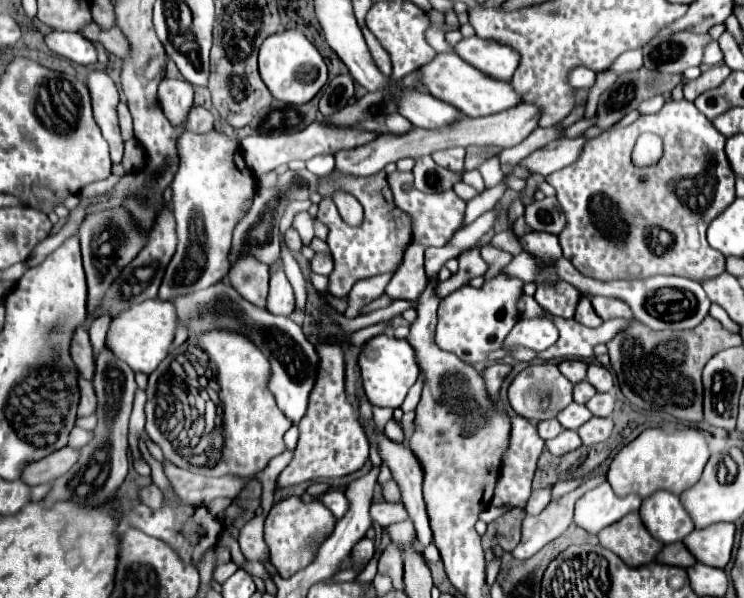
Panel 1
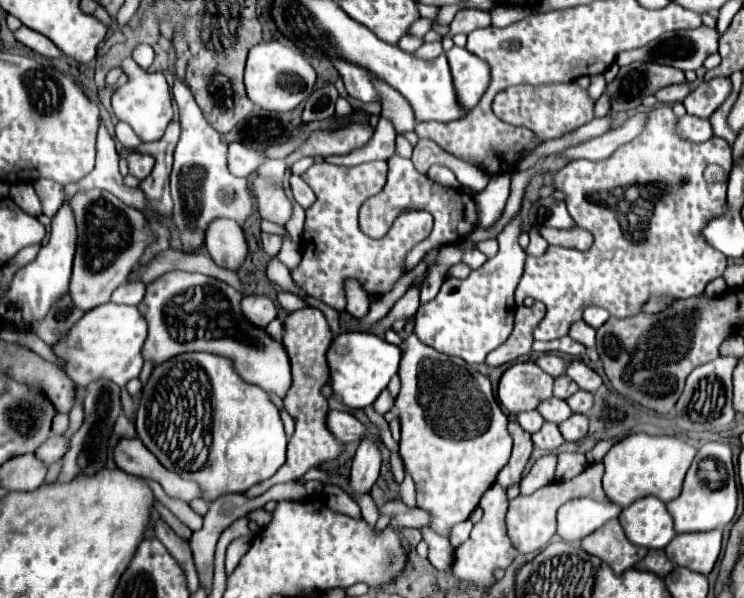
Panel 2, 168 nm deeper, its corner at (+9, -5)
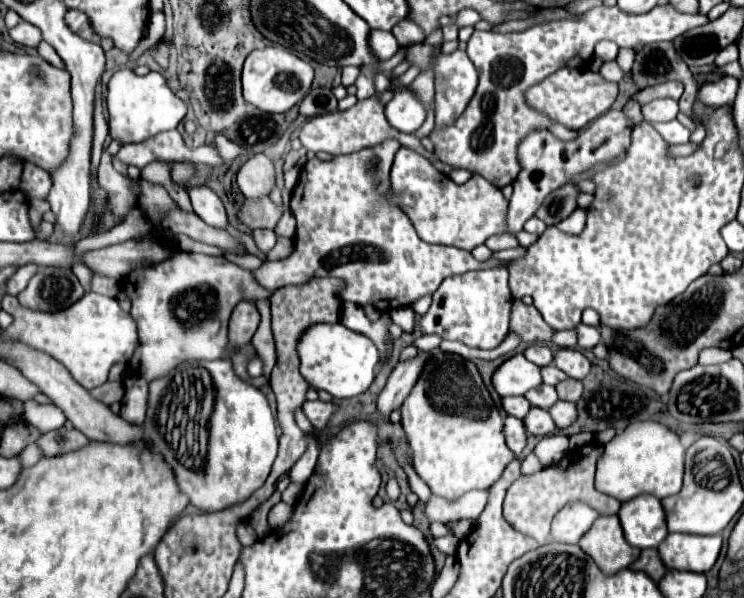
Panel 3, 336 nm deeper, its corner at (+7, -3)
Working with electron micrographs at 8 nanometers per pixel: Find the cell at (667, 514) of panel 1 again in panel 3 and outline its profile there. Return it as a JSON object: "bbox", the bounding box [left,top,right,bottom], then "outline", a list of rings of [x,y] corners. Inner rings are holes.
{"bbox":[618,494,668,548],"outline":[[[642,494],[624,502],[618,518],[630,546],[658,548],[660,542],[668,536],[666,514],[662,502],[656,496]]]}

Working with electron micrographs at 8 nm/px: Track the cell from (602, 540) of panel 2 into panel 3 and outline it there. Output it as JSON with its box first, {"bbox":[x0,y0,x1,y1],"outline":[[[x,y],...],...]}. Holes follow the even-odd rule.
{"bbox":[578,516,640,574],"outline":[[[600,516],[578,546],[594,558],[606,574],[628,568],[640,556],[640,550],[626,542],[618,516]]]}

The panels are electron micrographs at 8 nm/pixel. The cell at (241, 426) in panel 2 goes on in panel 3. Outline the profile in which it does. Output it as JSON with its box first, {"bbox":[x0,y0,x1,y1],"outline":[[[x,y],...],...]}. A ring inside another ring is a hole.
{"bbox":[180,360,278,510],"outline":[[[230,360],[206,362],[214,376],[215,403],[210,417],[206,468],[194,476],[194,488],[180,488],[198,510],[226,510],[258,490],[278,456],[276,420],[262,390],[236,376]]]}

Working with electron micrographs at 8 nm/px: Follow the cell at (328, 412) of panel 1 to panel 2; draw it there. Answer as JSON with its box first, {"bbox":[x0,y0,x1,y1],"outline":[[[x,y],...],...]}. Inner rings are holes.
{"bbox":[244,306,344,498],"outline":[[[306,306],[306,308],[290,312],[284,320],[284,340],[282,342],[284,342],[284,348],[288,350],[288,358],[292,362],[292,386],[288,388],[288,398],[282,398],[282,402],[284,402],[284,408],[288,410],[288,414],[294,418],[296,430],[294,430],[292,438],[288,440],[286,462],[278,468],[278,472],[272,478],[246,490],[244,492],[246,498],[256,498],[256,496],[264,494],[268,488],[272,488],[274,484],[298,480],[312,466],[324,464],[326,460],[336,458],[344,450],[344,444],[340,444],[326,428],[328,404],[326,404],[326,398],[320,394],[320,388],[328,382],[326,350],[332,342],[332,330],[326,322],[326,316],[314,306]]]}

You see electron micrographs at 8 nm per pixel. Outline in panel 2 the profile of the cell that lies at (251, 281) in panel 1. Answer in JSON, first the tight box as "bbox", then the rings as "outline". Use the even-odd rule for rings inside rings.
{"bbox":[206,218,246,270],"outline":[[[218,218],[208,226],[206,234],[206,248],[212,260],[218,266],[238,270],[246,258],[246,240],[242,228],[236,222],[228,222],[228,218]]]}

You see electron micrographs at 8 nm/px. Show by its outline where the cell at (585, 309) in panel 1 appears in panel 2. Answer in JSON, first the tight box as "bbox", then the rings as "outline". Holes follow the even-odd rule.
{"bbox":[570,320,596,348],"outline":[[[580,320],[580,322],[576,322],[570,328],[570,338],[574,338],[580,344],[584,344],[586,348],[594,348],[594,344],[596,344],[596,330],[590,328],[584,320]]]}

